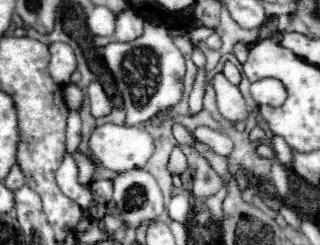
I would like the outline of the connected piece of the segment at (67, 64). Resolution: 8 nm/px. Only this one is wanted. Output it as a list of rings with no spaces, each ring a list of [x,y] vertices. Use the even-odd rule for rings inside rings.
[[[52,43],[50,45],[50,75],[58,85],[68,85],[70,83],[70,75],[76,69],[76,57],[70,45],[66,43]]]

